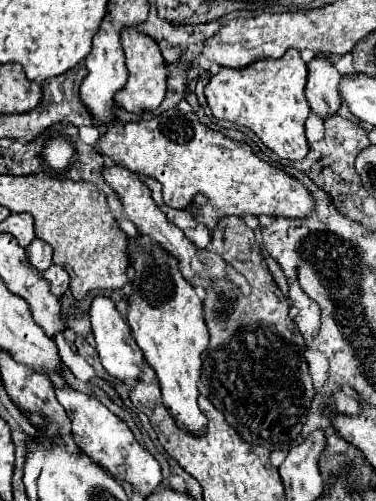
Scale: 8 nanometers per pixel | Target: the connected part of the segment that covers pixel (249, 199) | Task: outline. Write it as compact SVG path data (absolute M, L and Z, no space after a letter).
M168 109L154 119L114 123L100 135L96 153L122 163L132 173L156 177L162 183L164 203L174 209L186 209L196 195L204 195L208 204L194 212L197 221L211 231L222 215L274 215L302 217L312 211L312 195L302 183L290 179L282 169L258 159L250 145L232 141L218 131L202 125L192 111Z

